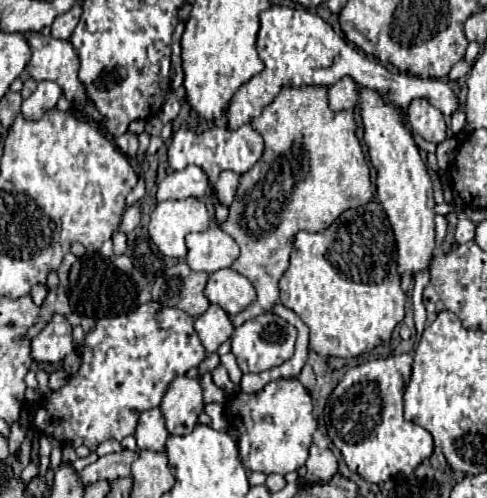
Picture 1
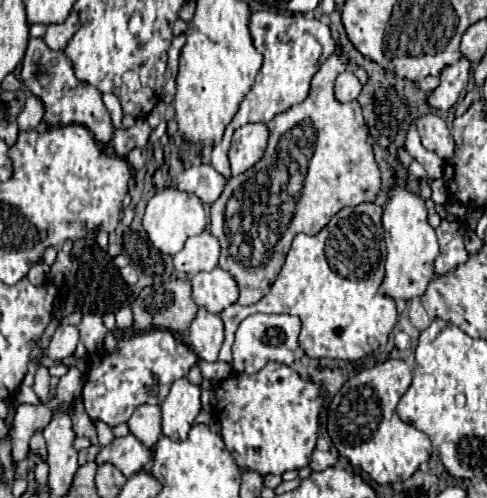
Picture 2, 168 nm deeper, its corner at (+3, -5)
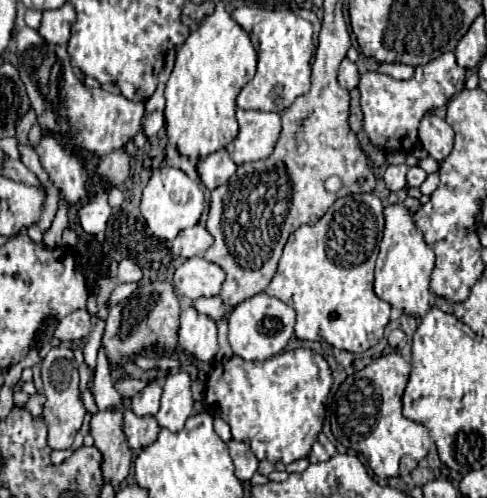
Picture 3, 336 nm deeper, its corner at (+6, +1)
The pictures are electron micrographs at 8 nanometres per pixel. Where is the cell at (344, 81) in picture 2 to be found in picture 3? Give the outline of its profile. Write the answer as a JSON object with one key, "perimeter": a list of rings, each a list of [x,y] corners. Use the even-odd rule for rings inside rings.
{"perimeter":[[[344,58],[340,62],[340,68],[338,68],[338,82],[340,82],[340,86],[346,88],[346,90],[352,90],[352,88],[358,86],[358,78],[360,78],[360,74],[358,74],[356,64],[350,62],[348,58]]]}

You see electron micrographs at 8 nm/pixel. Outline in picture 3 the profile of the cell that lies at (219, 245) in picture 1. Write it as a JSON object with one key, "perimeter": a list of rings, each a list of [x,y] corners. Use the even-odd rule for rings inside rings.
{"perimeter":[[[196,224],[188,230],[182,230],[174,244],[172,244],[172,252],[186,260],[186,258],[192,258],[192,256],[202,256],[208,248],[212,246],[212,236],[208,234],[208,230],[202,226],[202,224]]]}

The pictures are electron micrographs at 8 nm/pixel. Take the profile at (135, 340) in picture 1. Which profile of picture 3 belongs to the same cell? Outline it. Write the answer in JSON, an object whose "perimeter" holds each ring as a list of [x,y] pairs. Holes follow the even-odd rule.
{"perimeter":[[[124,378],[124,380],[118,380],[116,382],[116,390],[120,396],[128,396],[132,398],[134,394],[138,394],[148,382],[142,382],[142,380],[136,380],[136,378]]]}

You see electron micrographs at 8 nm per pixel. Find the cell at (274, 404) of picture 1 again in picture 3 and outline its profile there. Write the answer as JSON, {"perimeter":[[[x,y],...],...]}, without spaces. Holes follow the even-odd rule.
{"perimeter":[[[308,348],[284,350],[262,362],[246,362],[232,356],[226,362],[214,364],[214,370],[208,376],[206,410],[212,416],[224,418],[224,422],[228,422],[228,426],[232,428],[232,438],[246,442],[258,460],[268,460],[272,464],[282,460],[284,464],[290,464],[310,454],[310,448],[322,430],[322,422],[326,416],[324,402],[328,398],[332,382],[332,370],[326,358]]]}

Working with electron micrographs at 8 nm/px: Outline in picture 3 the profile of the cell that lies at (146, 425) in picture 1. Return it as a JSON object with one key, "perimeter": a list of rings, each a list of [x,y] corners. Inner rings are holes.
{"perimeter":[[[152,382],[152,386],[146,386],[144,390],[140,390],[140,394],[136,394],[136,398],[132,398],[130,410],[138,416],[146,416],[146,414],[154,416],[160,408],[160,396],[162,396],[160,382]]]}

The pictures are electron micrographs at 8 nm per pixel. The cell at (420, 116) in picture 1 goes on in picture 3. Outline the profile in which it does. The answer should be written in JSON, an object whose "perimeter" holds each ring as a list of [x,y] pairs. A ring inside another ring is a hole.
{"perimeter":[[[428,114],[420,122],[420,142],[422,148],[428,152],[430,158],[434,158],[438,164],[452,152],[454,146],[454,132],[448,126],[446,120],[438,118],[436,114]]]}

